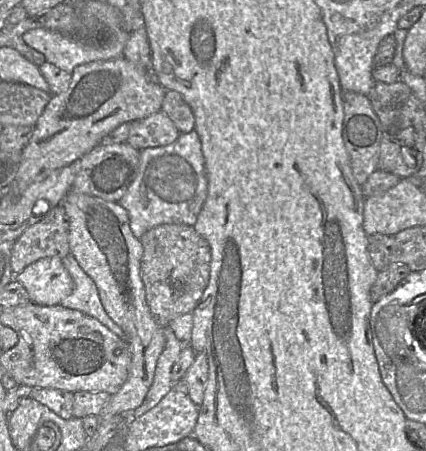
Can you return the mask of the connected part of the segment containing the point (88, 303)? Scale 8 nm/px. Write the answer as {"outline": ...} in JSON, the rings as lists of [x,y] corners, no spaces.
{"outline":[[[69,253],[62,259],[63,265],[71,275],[74,288],[72,293],[61,301],[65,308],[78,310],[87,316],[97,319],[110,331],[125,339],[125,333],[107,314],[95,282],[80,267],[75,257]]]}

